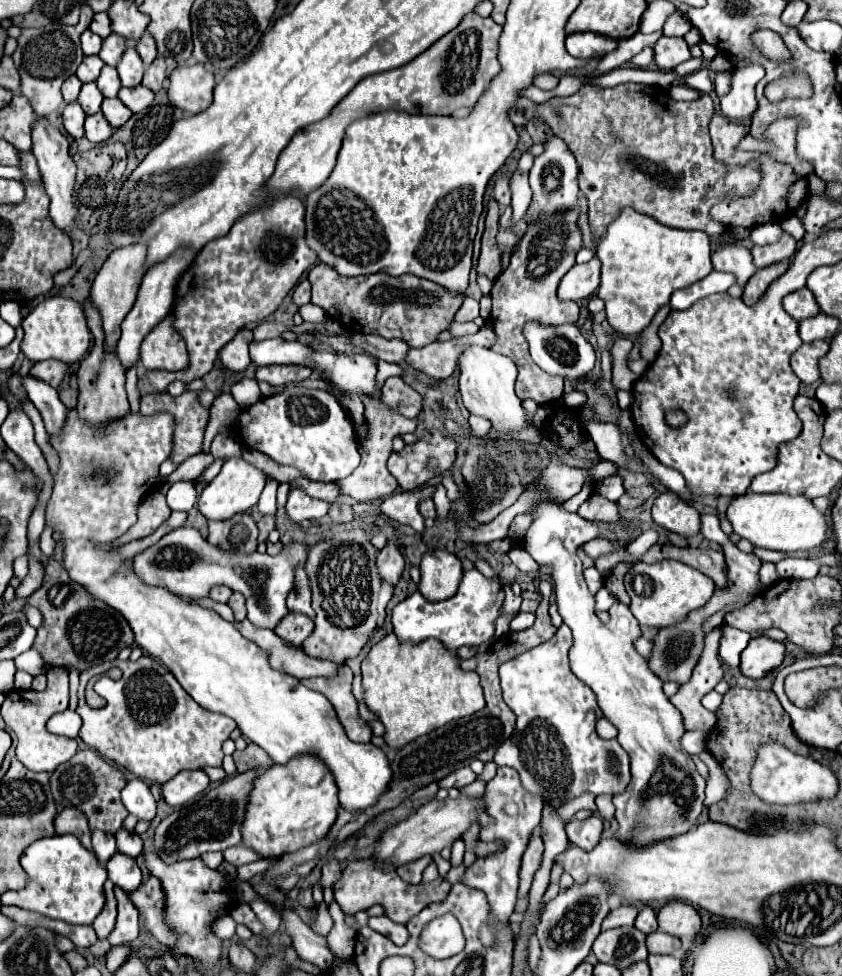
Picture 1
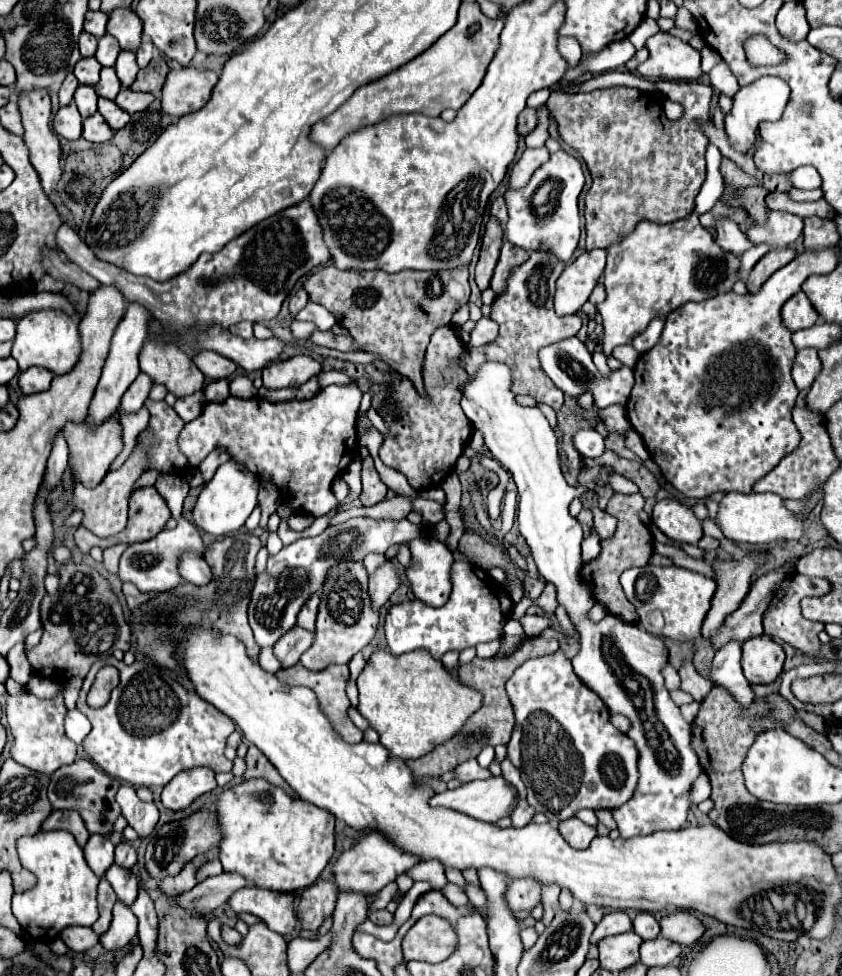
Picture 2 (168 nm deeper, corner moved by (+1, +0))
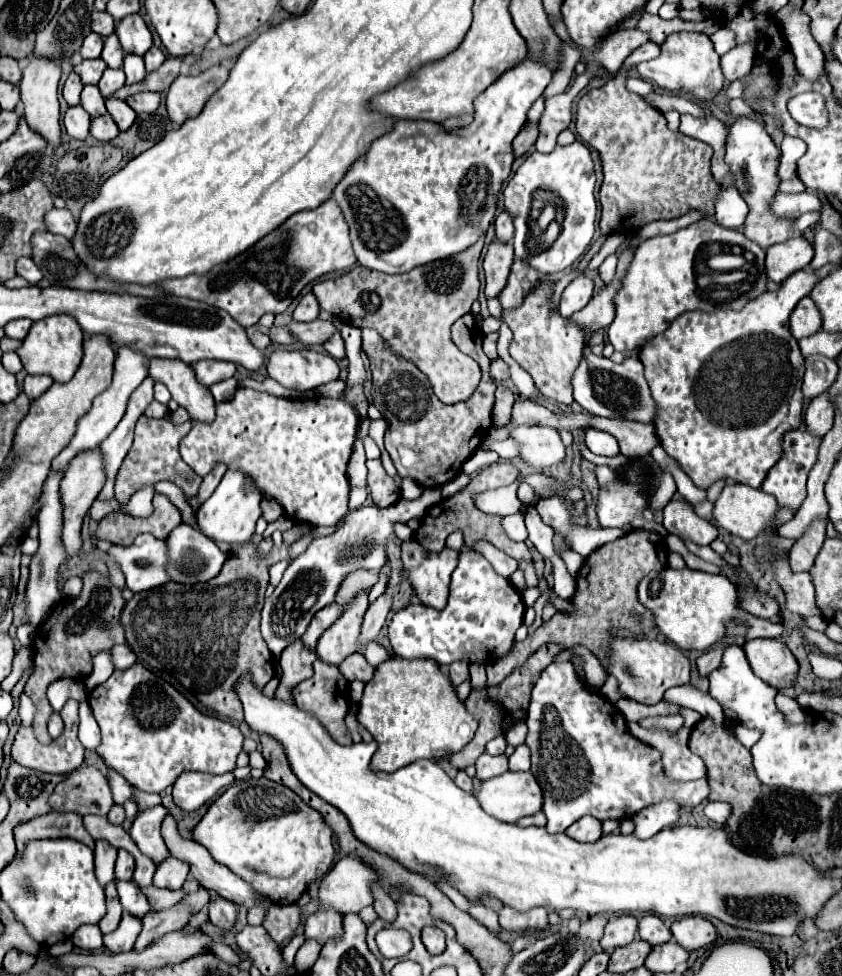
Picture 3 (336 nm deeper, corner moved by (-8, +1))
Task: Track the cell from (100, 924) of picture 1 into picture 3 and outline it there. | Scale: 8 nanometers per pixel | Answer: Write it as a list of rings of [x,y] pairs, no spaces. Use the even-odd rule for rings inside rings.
[[[108,883],[104,887],[106,891],[106,907],[108,907],[108,913],[100,919],[98,927],[102,933],[110,933],[118,927],[120,919],[122,919],[122,905],[118,901],[118,893],[116,893],[116,883]]]

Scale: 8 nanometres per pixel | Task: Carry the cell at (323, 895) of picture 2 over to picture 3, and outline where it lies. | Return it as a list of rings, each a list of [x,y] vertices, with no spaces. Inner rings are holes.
[[[332,909],[316,911],[308,917],[304,929],[306,939],[316,939],[320,945],[324,945],[328,939],[338,939],[342,935],[342,917]]]

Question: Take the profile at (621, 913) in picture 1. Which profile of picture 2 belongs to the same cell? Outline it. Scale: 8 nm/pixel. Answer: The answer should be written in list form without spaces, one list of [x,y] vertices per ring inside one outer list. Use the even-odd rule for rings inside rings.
[[[609,912],[603,916],[603,920],[595,926],[595,932],[591,936],[591,942],[597,944],[605,936],[615,936],[631,930],[631,918],[627,912]]]

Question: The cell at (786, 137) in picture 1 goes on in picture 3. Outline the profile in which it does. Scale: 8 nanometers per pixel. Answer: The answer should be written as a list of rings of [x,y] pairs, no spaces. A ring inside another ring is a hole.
[[[648,93],[644,95],[644,101],[648,105],[652,105],[654,109],[666,113],[666,111],[672,111],[676,109],[678,113],[690,113],[694,117],[704,117],[706,111],[702,107],[698,107],[694,101],[688,101],[684,97],[678,97],[678,95],[672,95],[672,93]]]

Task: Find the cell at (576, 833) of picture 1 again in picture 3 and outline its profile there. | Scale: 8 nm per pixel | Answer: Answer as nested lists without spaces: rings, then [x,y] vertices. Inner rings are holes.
[[[582,817],[580,821],[572,823],[566,831],[568,837],[582,841],[582,843],[596,843],[602,837],[602,823],[596,821],[596,817]]]

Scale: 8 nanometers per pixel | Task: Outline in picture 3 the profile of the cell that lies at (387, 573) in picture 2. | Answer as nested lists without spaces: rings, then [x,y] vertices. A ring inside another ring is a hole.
[[[384,593],[384,595],[380,595],[370,607],[368,607],[368,611],[366,611],[366,615],[364,615],[364,623],[362,623],[362,631],[360,631],[360,653],[364,653],[364,647],[370,643],[370,641],[374,641],[376,639],[376,635],[380,633],[380,629],[382,629],[382,625],[384,625],[384,621],[386,621],[386,615],[388,615],[388,611],[390,611],[390,607],[392,607],[392,601],[390,601],[392,597],[388,595],[388,593]]]

